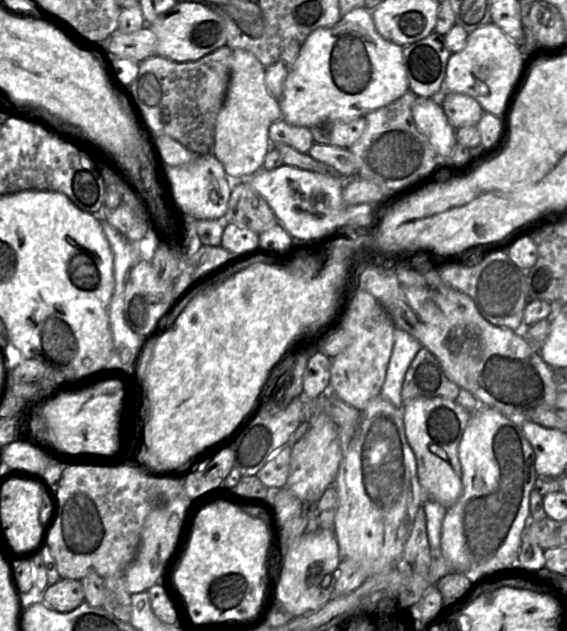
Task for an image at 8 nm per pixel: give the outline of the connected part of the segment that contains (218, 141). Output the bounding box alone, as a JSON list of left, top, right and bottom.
[213,50,282,181]

